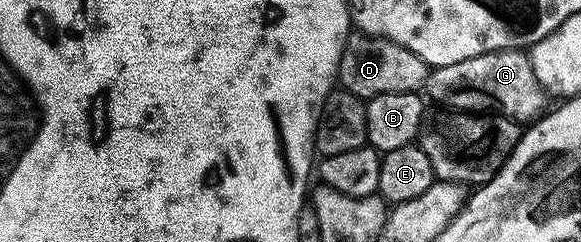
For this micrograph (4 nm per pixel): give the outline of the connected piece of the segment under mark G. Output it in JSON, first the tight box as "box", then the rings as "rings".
{"box":[425,50,545,121],"rings":[[[522,50],[489,51],[465,61],[457,61],[453,65],[436,67],[427,76],[425,95],[428,100],[456,103],[459,106],[456,108],[463,109],[467,103],[467,87],[471,91],[488,95],[503,110],[500,112],[509,119],[531,121],[544,110],[545,93],[536,81],[530,58]]]}

